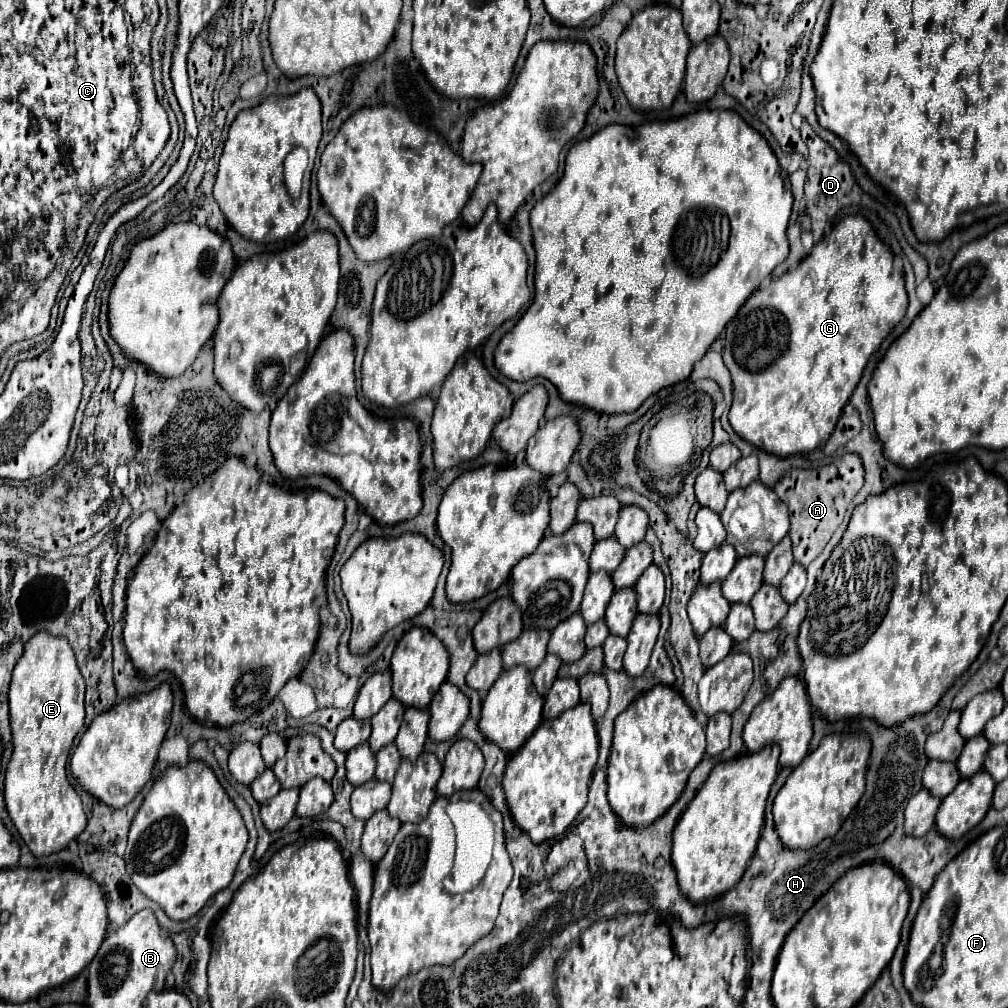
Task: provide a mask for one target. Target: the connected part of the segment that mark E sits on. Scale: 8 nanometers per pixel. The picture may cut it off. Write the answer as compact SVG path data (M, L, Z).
M39 631L13 669L9 723L13 753L5 771L5 805L21 839L35 857L67 849L87 827L81 799L67 779L67 759L85 719L85 681L67 639Z

